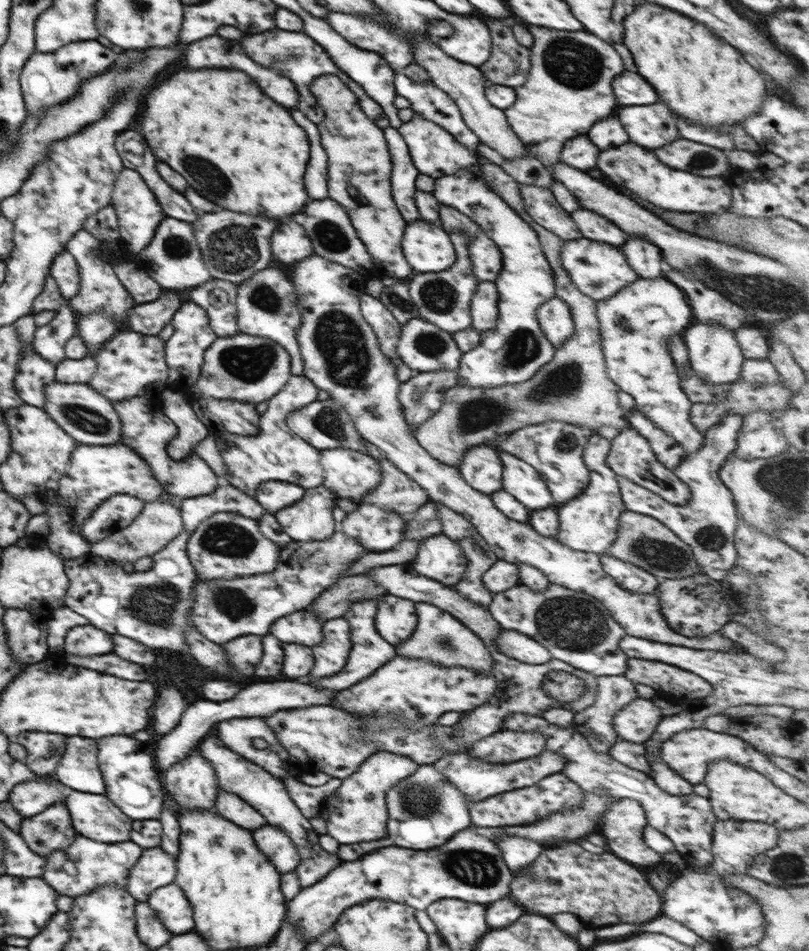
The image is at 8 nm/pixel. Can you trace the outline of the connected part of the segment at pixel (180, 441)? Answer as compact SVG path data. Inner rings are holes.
M171 386L160 394L164 417L177 426L178 434L167 446L167 453L176 460L182 460L206 436L209 431L191 407L191 402Z

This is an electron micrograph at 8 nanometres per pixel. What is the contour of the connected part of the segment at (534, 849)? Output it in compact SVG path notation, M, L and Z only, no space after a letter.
M501 832L499 838L494 840L501 850L508 868L516 874L518 870L530 866L538 854L542 852L542 846L536 844L537 841L528 840L522 836L514 836L511 833Z

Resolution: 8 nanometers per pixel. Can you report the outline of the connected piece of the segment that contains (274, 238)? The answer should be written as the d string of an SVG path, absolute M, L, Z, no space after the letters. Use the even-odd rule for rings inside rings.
M296 222L278 225L269 239L275 263L285 268L313 255L310 237Z

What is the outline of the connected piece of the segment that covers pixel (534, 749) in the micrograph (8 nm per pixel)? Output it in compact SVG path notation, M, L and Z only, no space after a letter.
M504 729L488 736L486 740L478 740L466 751L470 756L476 756L480 760L488 760L492 764L508 764L508 762L538 756L545 748L544 742L546 742L545 736L539 732L516 732Z

